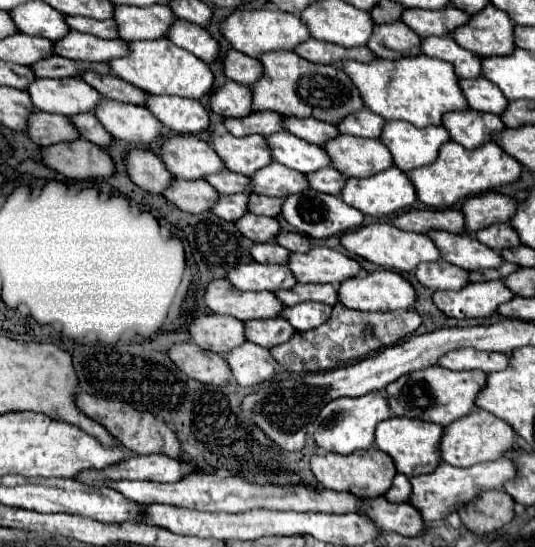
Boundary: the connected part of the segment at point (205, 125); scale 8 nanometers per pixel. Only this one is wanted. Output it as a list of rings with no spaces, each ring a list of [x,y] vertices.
[[[153,95],[147,101],[147,109],[177,135],[199,135],[209,129],[209,111],[195,99]]]

